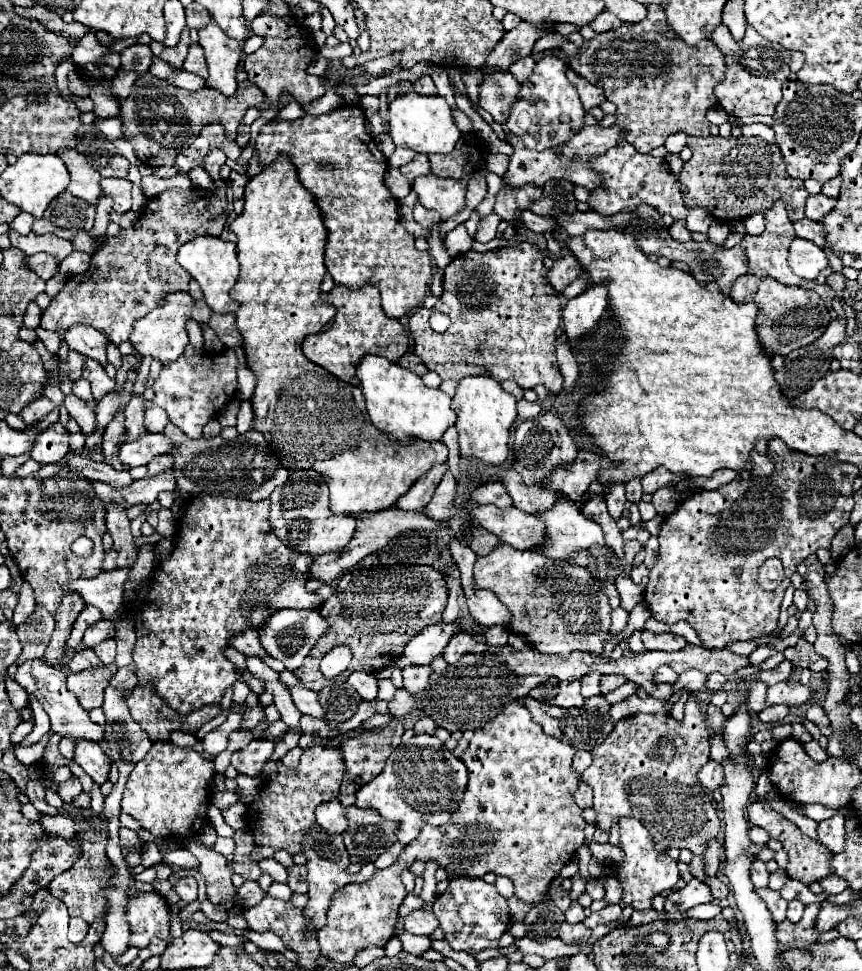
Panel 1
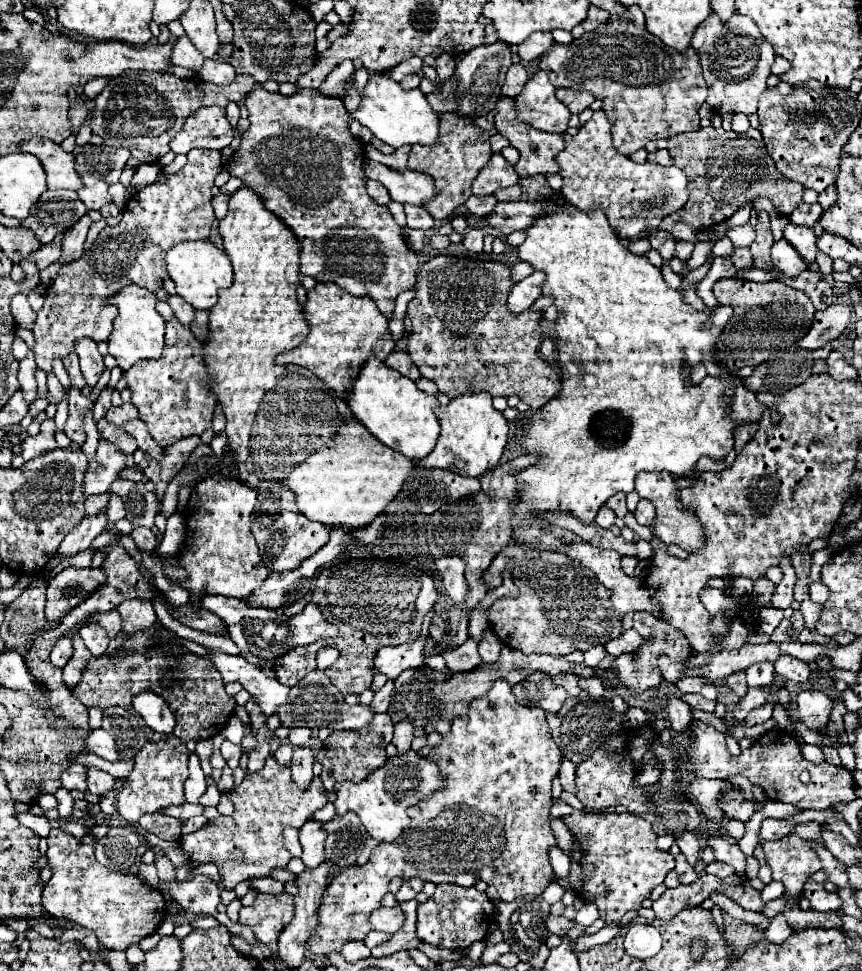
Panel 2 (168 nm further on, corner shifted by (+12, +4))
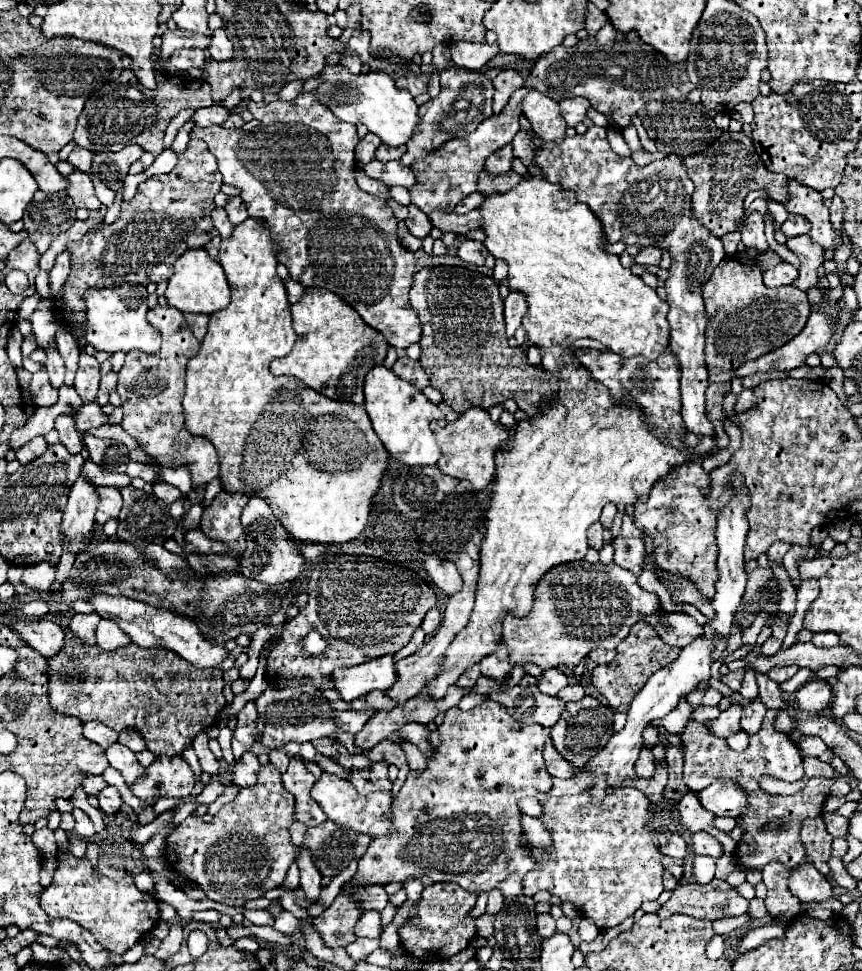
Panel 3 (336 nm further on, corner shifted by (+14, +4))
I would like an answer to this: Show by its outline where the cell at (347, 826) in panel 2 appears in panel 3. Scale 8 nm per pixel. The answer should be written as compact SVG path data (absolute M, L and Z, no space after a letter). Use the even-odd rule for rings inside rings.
M325 821L319 827L309 827L303 845L313 849L315 865L321 875L339 875L355 857L357 833L335 821Z

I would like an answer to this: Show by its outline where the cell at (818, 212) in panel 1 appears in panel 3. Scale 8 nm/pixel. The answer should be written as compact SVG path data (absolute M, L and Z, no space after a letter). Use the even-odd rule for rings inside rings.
M791 213L791 215L787 217L787 221L781 225L781 229L783 229L783 233L785 233L787 237L803 235L803 233L809 233L809 221L807 221L807 217L803 217L803 215Z

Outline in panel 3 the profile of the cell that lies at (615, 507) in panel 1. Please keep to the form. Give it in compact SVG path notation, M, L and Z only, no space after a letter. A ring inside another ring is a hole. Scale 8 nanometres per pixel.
M595 521L587 529L587 537L589 537L589 547L593 547L597 551L603 547L603 525L601 525L601 521Z

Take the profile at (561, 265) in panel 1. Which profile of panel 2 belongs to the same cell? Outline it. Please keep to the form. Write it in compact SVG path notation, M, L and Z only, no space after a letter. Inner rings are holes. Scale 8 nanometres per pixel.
M535 271L533 275L525 277L521 283L513 285L513 289L507 297L507 309L513 315L527 311L537 301L537 297L541 295L541 285L543 285L543 273L541 271Z

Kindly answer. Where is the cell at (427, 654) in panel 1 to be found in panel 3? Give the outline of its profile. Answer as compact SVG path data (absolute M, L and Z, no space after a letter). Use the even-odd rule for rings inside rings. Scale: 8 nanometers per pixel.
M383 655L357 667L337 669L333 671L333 679L343 701L353 701L373 689L389 689L397 681L395 657Z

